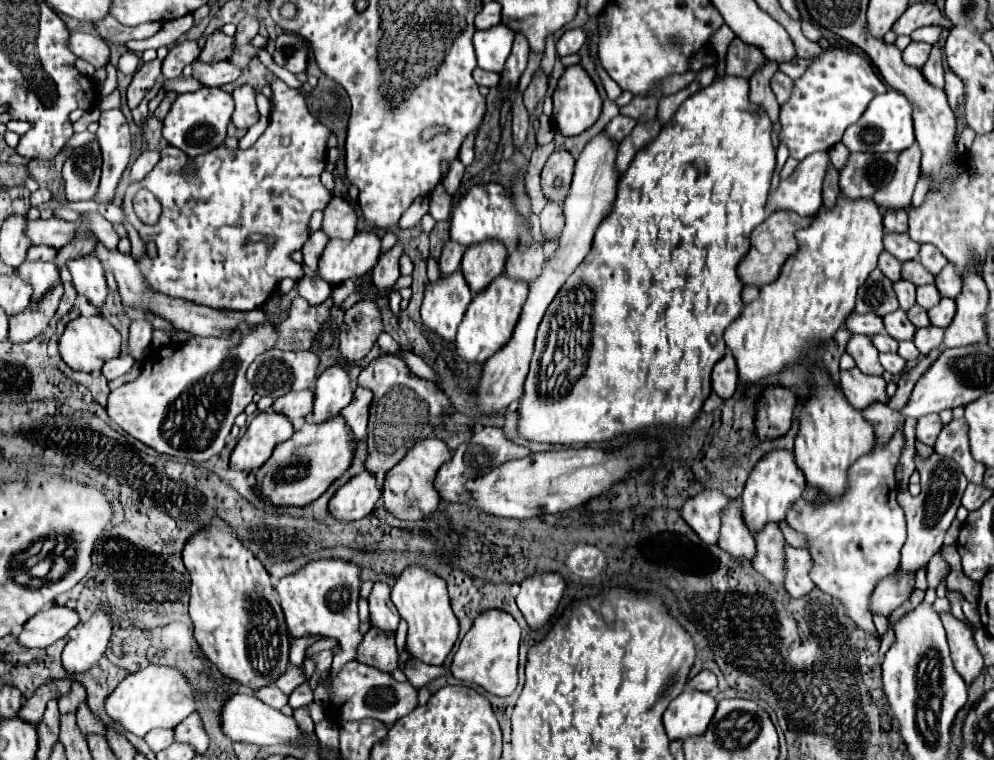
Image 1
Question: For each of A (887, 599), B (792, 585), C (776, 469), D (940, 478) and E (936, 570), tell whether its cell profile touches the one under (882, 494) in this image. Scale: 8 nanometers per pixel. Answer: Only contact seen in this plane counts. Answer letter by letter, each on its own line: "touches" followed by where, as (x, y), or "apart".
A: touches (874, 589)
B: touches (810, 567)
C: touches (794, 502)
D: touches (905, 527)
E: apart

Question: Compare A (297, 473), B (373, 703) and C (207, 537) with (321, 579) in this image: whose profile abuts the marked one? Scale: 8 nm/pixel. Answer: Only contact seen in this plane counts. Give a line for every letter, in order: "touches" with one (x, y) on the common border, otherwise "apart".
A: apart
B: touches (345, 664)
C: touches (281, 608)

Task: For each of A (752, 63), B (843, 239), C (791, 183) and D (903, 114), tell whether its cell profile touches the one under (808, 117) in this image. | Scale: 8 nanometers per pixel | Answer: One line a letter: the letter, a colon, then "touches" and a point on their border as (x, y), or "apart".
A: apart
B: apart
C: touches (812, 153)
D: touches (863, 113)

